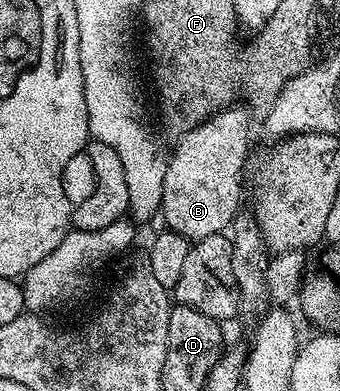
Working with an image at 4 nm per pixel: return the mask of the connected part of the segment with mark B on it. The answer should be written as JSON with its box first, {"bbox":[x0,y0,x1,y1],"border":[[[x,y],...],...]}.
{"bbox":[161,107,249,243],"border":[[[228,107],[220,113],[214,113],[208,121],[201,122],[178,138],[175,150],[167,157],[165,171],[165,191],[161,218],[170,232],[181,235],[192,243],[205,239],[209,235],[217,235],[232,228],[233,222],[240,212],[239,196],[244,196],[243,164],[247,161],[247,117],[249,113],[243,107]]]}

